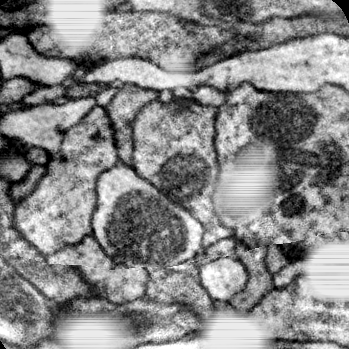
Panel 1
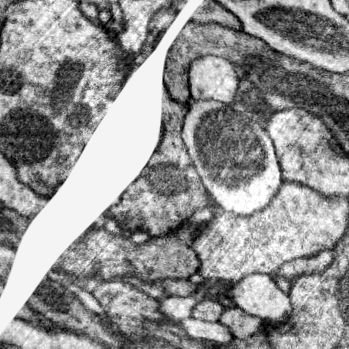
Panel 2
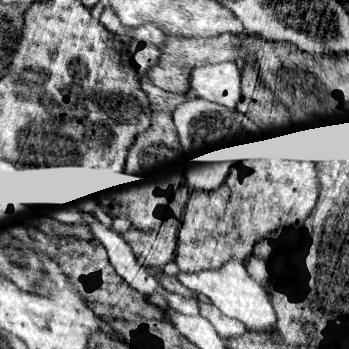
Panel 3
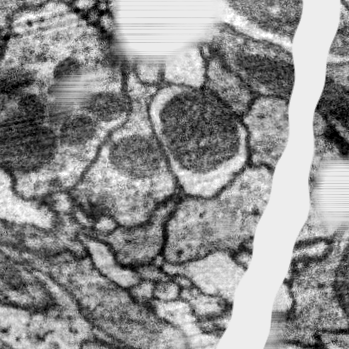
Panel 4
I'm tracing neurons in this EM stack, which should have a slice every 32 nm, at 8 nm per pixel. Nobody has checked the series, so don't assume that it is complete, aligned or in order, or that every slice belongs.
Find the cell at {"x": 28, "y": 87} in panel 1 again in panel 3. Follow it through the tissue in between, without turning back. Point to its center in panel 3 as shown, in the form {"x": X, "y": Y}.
{"x": 332, "y": 281}

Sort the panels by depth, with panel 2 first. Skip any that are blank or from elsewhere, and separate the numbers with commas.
2, 4, 3, 1

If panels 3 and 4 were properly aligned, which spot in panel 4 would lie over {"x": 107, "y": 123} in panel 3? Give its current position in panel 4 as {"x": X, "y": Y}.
{"x": 87, "y": 122}

